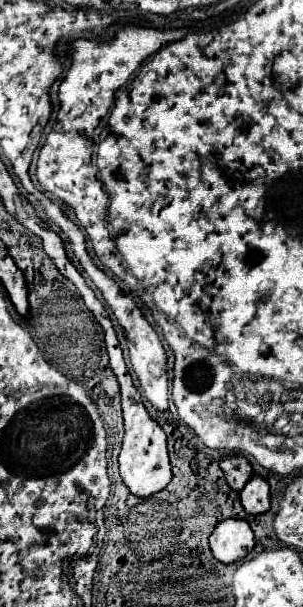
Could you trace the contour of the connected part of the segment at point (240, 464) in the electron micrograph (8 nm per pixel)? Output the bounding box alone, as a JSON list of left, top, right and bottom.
[220,457,254,491]

